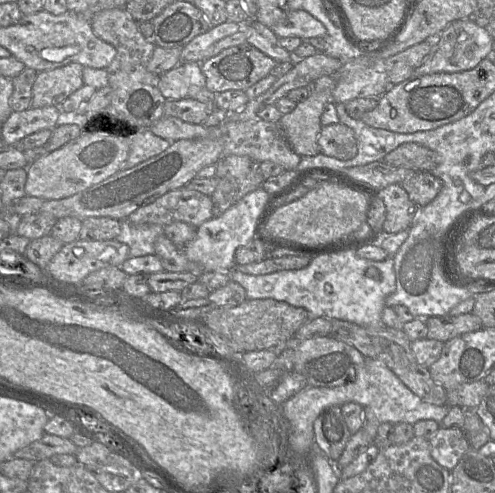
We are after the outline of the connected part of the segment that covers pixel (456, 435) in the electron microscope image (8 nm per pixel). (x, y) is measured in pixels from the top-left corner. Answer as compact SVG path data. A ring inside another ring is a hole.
M439 427L429 443L432 458L449 471L470 448L470 443L461 428Z

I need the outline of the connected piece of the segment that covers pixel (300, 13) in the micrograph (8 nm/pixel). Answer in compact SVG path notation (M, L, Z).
M289 10L286 18L271 29L278 38L325 38L325 26L304 10Z

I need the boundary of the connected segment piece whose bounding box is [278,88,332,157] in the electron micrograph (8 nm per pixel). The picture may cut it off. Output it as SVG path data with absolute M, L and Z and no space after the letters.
M332 88L312 92L310 96L297 103L296 108L281 116L278 122L290 148L301 157L320 153L317 143L320 134L321 115L325 106L332 101Z

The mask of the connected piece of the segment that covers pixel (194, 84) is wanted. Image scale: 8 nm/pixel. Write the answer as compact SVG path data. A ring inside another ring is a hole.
M181 63L160 76L159 89L166 100L190 97L196 90L206 87L201 63Z

